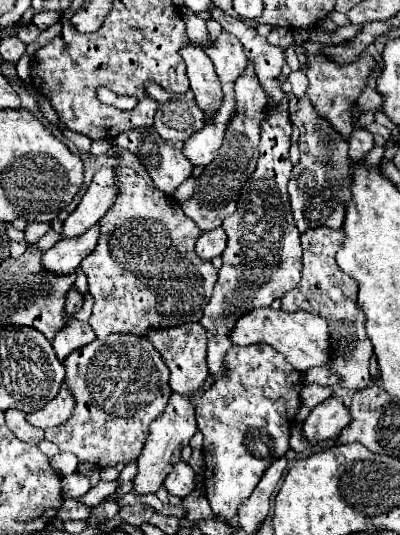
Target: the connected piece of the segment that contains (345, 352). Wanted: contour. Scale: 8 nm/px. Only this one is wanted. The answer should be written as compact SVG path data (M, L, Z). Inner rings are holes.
M312 228L302 234L302 248L304 248L304 270L302 270L302 282L294 290L286 292L282 296L282 310L286 312L296 312L296 310L306 310L312 314L328 316L328 330L330 330L330 348L332 356L328 360L328 368L338 374L340 378L340 388L346 390L362 390L370 384L370 374L368 374L368 362L372 358L372 342L366 336L364 324L366 316L358 308L358 284L348 278L340 266L336 264L336 252L344 244L346 234L342 230L332 230L332 228Z

